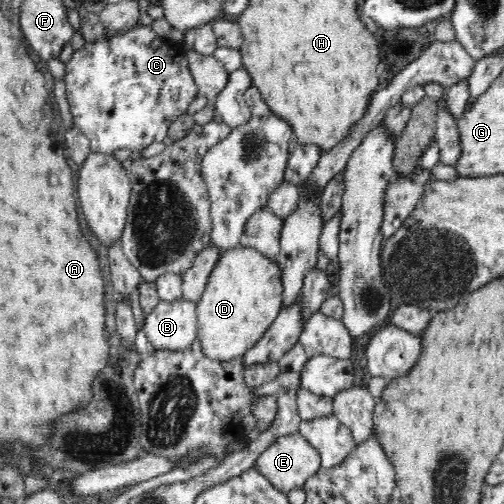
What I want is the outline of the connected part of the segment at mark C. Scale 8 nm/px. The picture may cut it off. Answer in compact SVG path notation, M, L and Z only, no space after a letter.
M150 25L132 28L120 36L104 36L96 42L86 42L84 48L74 51L65 64L65 92L74 125L90 139L91 150L142 150L149 144L162 142L172 122L187 113L188 106L199 95L188 65L182 47L168 44Z

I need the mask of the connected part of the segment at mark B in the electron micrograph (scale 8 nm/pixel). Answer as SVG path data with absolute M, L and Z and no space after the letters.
M183 296L173 301L159 300L150 314L145 315L143 332L155 350L181 351L197 339L197 304Z

